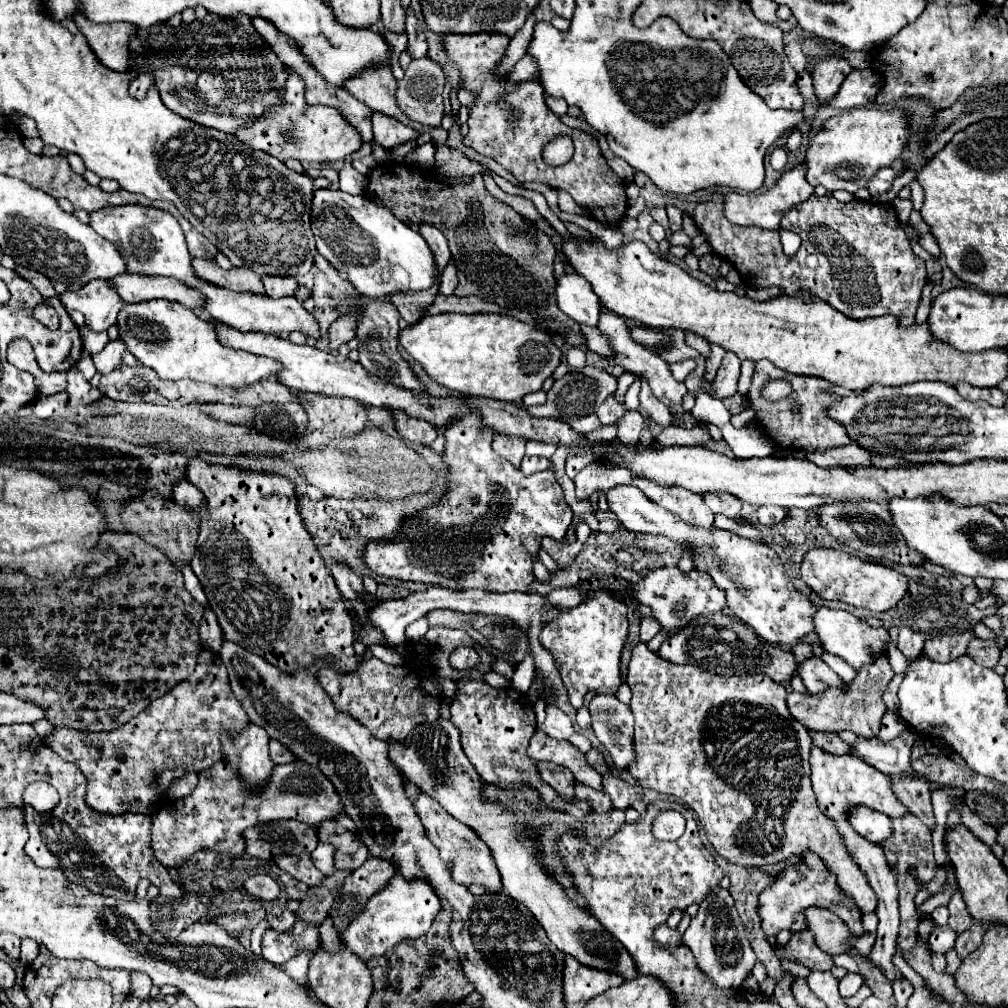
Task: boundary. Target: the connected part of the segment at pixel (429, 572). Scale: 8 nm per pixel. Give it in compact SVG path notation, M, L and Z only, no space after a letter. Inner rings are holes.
M468 414L464 420L452 424L446 432L444 462L450 468L450 492L434 506L428 506L422 514L404 520L402 534L394 542L368 542L364 560L384 578L414 580L432 586L446 586L454 590L482 588L490 592L526 592L532 576L532 556L538 552L542 536L562 540L570 522L572 510L564 502L564 492L554 478L552 470L542 470L538 476L524 476L520 468L492 452L492 432L480 428L478 414Z

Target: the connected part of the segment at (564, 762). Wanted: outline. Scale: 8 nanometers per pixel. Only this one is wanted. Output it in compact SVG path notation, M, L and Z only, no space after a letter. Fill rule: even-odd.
M538 730L528 746L528 756L534 760L548 760L572 770L578 782L584 782L592 788L602 788L600 774L586 762L584 754L572 746L568 740L554 740L542 730Z

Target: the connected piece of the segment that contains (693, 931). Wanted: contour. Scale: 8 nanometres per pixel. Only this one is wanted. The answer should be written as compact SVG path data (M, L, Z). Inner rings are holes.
M724 888L712 890L710 896L700 904L698 914L692 918L682 942L692 950L698 970L704 972L704 976L720 990L740 986L742 980L750 976L756 962L745 928L734 908L734 900Z

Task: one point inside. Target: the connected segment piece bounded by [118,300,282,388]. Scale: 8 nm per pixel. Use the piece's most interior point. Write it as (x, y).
(165, 336)

